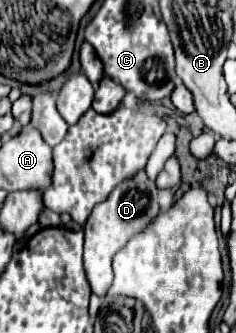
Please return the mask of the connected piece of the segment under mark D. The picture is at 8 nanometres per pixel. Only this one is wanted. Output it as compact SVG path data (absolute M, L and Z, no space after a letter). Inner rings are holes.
M139 171L135 179L127 179L111 191L111 195L93 207L93 213L89 215L85 223L85 271L91 285L91 291L99 297L107 295L107 289L113 281L113 269L111 259L113 255L139 231L147 227L147 223L159 215L159 203L157 203L157 185L147 177L145 171Z

